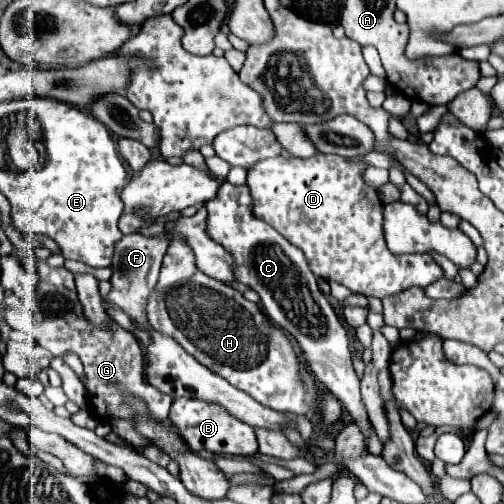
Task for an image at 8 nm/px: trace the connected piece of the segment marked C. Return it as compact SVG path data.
M230 182L220 184L220 194L212 198L212 202L206 202L206 208L208 234L214 242L222 244L234 256L238 282L248 284L252 290L256 290L262 298L260 302L266 316L280 328L286 328L298 340L316 380L320 380L342 402L352 420L360 426L366 442L364 454L368 454L372 424L360 396L360 380L352 368L348 336L334 308L320 292L302 250L284 240L284 236L276 232L270 224L254 216L248 186L234 186Z

